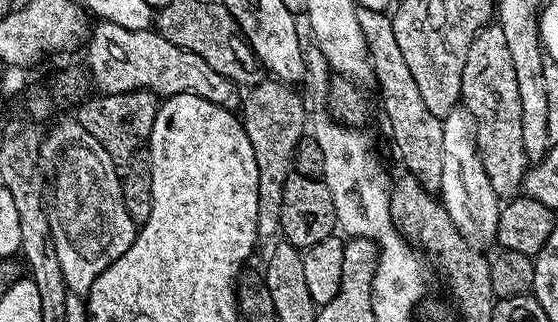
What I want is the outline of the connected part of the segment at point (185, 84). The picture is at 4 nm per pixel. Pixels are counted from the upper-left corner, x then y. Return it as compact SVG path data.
M98 20L92 26L88 39L85 59L101 63L97 78L92 80L98 92L121 94L145 89L163 99L174 94L191 93L223 108L240 106L241 93L237 85L209 67L201 56L177 47L153 29L127 30L113 22Z

